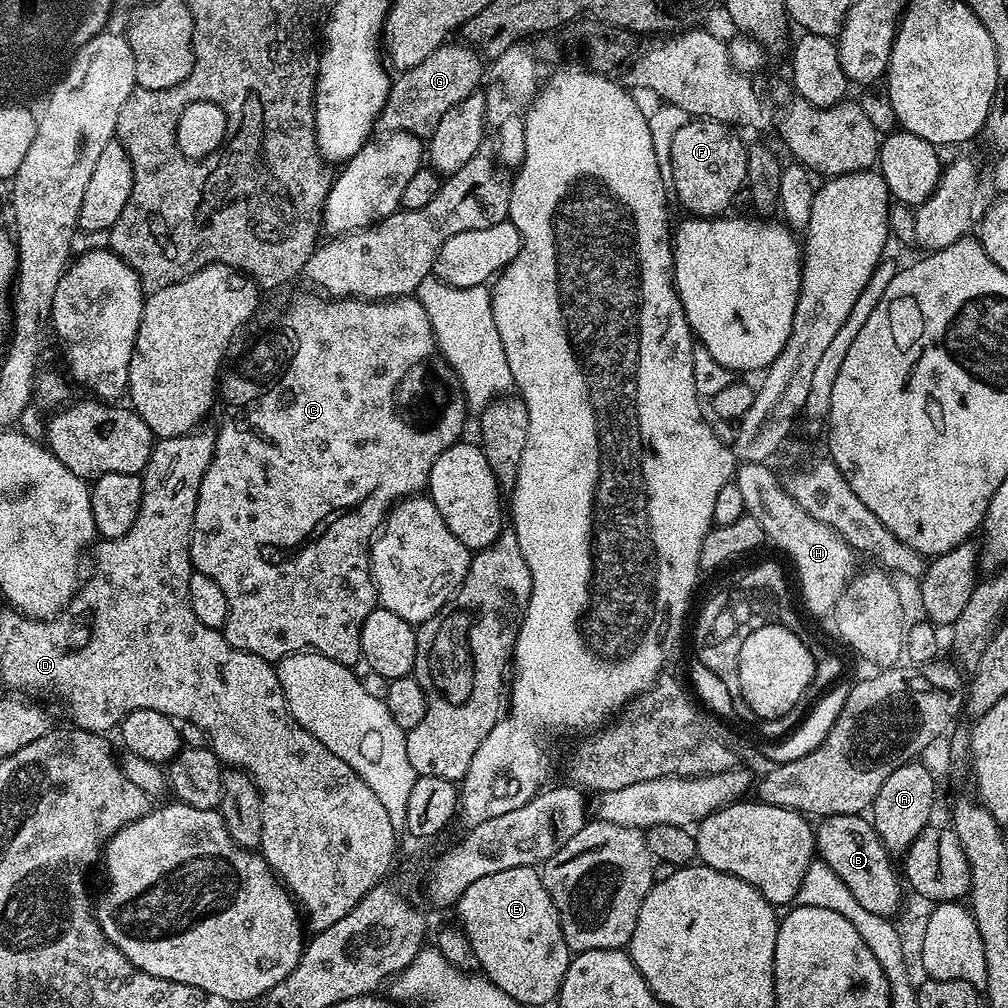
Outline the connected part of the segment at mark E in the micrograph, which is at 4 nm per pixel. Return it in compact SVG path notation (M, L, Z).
M536 868L498 870L498 874L486 874L486 878L478 878L478 882L473 882L466 889L466 894L462 894L462 898L454 906L454 912L460 915L459 927L472 947L479 971L506 994L510 994L510 998L514 998L522 1006L551 1005L560 995L570 951L563 938L558 910L555 909L541 873Z

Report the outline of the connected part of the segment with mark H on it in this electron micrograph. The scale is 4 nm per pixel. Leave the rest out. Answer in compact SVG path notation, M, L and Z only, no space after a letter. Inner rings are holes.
M762 462L737 465L734 482L741 491L744 511L762 526L765 539L792 560L809 612L827 617L856 573L855 551L833 528L804 511L789 495L783 481L778 480L769 468Z

